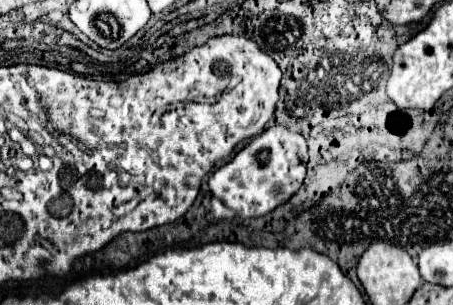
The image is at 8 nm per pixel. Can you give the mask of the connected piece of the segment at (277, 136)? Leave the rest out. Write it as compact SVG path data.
M271 125L245 145L229 163L209 177L211 193L233 209L239 217L263 217L275 207L287 203L303 185L307 165L307 143L299 133L291 133L283 125Z

